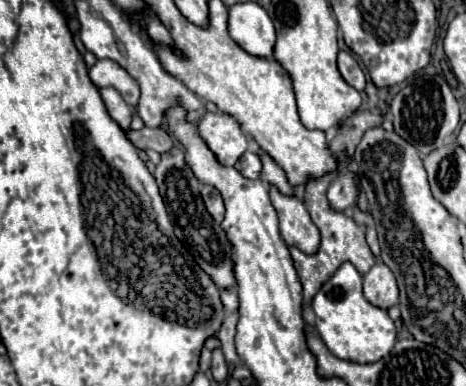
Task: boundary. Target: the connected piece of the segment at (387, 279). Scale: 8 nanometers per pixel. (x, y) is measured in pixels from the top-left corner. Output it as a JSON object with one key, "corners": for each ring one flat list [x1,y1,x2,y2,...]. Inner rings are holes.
{"corners":[[375,264,363,276,363,294,373,306,383,310,395,306,399,302,399,288,393,272,385,264]]}

